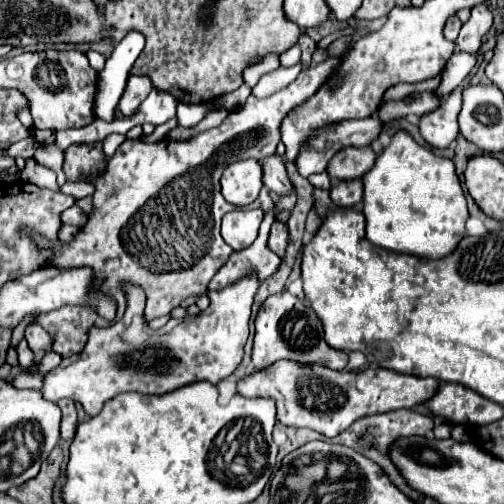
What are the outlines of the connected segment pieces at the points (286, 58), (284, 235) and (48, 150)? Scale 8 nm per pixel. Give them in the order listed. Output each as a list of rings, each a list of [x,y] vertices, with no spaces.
[[[293,45],[285,53],[281,53],[281,65],[283,67],[295,65],[295,63],[299,63],[299,59],[301,59],[301,45]]]
[[[273,223],[273,227],[271,227],[271,237],[269,237],[269,247],[271,247],[279,257],[285,255],[287,239],[289,239],[287,225],[277,225],[277,223]]]
[[[57,143],[37,147],[33,159],[35,159],[39,165],[43,165],[43,167],[53,169],[53,171],[57,173],[57,183],[59,183],[59,185],[63,185],[63,183],[67,181],[67,177],[65,177],[65,173],[63,173],[63,151],[57,147]]]

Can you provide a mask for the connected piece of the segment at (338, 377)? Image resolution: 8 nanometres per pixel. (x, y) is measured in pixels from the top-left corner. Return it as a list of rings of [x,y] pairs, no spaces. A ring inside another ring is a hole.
[[[275,361],[273,365],[255,371],[237,381],[237,393],[243,397],[273,397],[277,401],[277,419],[287,427],[307,427],[325,437],[337,437],[359,417],[385,413],[393,409],[413,409],[429,401],[439,387],[433,377],[421,379],[389,371],[383,367],[367,367],[365,371],[329,371],[297,361]]]

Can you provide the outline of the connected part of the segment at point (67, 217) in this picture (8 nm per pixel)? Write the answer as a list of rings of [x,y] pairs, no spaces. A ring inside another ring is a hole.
[[[73,205],[61,213],[61,223],[67,223],[67,225],[81,227],[81,225],[85,225],[85,219],[87,219],[87,213],[83,213],[77,205]]]

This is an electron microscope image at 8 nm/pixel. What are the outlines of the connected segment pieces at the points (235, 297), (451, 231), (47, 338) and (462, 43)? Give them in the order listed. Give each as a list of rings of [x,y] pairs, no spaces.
[[[245,275],[223,291],[209,291],[210,305],[199,315],[187,313],[181,319],[169,319],[169,323],[159,331],[153,331],[143,323],[137,333],[129,333],[129,327],[134,316],[143,315],[146,295],[137,285],[123,285],[127,309],[121,321],[105,329],[91,327],[85,349],[63,359],[43,377],[43,397],[53,403],[59,399],[77,401],[87,415],[95,417],[101,413],[105,401],[125,391],[167,393],[195,381],[219,383],[229,377],[243,359],[243,347],[249,337],[251,305],[259,285],[261,283],[255,275]]]
[[[405,131],[393,135],[391,145],[377,157],[363,183],[367,239],[373,245],[417,257],[443,259],[465,237],[469,211],[453,161],[421,147]]]
[[[31,325],[25,329],[25,339],[29,343],[29,347],[37,353],[37,355],[43,355],[47,351],[51,351],[53,347],[53,341],[55,337],[51,333],[47,333],[41,325]]]
[[[483,3],[475,5],[471,9],[469,21],[463,23],[463,29],[455,41],[457,51],[477,55],[481,49],[481,39],[491,29],[491,25],[493,25],[493,13]]]

